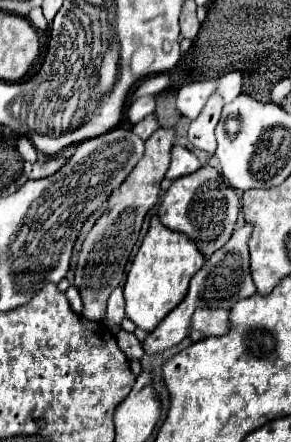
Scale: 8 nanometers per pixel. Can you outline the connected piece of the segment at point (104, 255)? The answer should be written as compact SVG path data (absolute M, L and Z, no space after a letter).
M161 127L145 141L145 155L135 165L131 175L123 181L123 185L109 197L105 217L101 215L93 225L93 229L89 231L89 235L85 237L75 269L75 287L79 289L85 305L83 309L85 319L101 321L111 291L121 283L125 263L129 261L131 249L139 237L141 223L147 211L155 207L161 199L161 181L167 173L173 145L175 145L175 127Z

